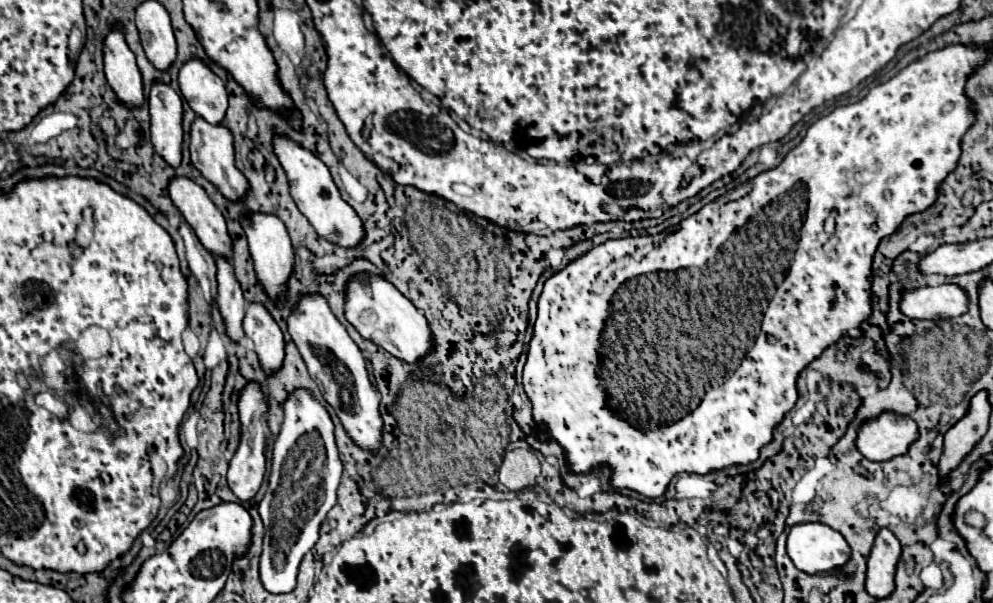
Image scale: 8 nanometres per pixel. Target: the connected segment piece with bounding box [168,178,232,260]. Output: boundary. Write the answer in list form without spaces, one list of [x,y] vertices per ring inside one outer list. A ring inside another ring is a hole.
[[[174,178],[170,182],[168,190],[170,190],[170,198],[172,198],[174,206],[180,210],[184,220],[192,226],[192,230],[196,232],[196,236],[202,242],[202,246],[208,252],[212,252],[214,256],[222,256],[226,260],[232,260],[232,238],[230,238],[228,230],[226,230],[226,220],[220,214],[220,210],[212,204],[212,200],[204,192],[204,188],[198,186],[196,182],[188,180],[188,178]]]

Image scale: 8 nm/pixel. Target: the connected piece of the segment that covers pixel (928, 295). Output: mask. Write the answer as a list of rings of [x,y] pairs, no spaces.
[[[958,284],[926,286],[918,290],[906,290],[902,294],[900,310],[908,318],[918,320],[946,320],[968,312],[968,294]]]

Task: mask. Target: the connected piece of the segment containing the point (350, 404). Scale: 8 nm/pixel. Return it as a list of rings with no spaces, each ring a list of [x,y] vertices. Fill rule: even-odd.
[[[320,294],[302,296],[292,316],[288,318],[288,332],[296,342],[312,380],[318,384],[324,400],[338,414],[350,440],[362,450],[378,454],[382,448],[382,432],[384,432],[384,420],[378,410],[380,394],[374,390],[368,378],[364,354],[348,336],[346,328],[336,320],[328,302]]]

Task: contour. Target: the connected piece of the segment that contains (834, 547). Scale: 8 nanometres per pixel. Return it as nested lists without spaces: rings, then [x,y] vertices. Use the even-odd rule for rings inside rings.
[[[798,524],[788,534],[788,556],[798,570],[822,574],[842,568],[850,560],[850,546],[844,536],[826,524]]]

